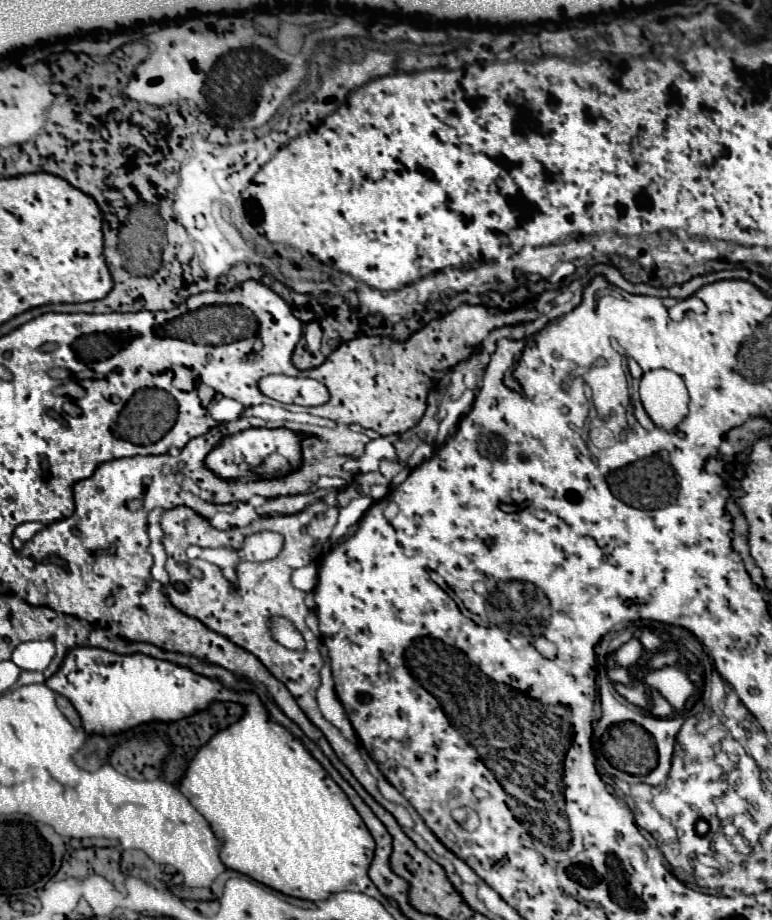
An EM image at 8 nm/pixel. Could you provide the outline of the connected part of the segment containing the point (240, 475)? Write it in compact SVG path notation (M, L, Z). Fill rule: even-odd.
M249 428L231 436L223 436L223 440L205 456L205 468L211 470L221 480L269 480L283 478L291 470L301 468L301 442L307 438L301 432L293 432L289 428Z

